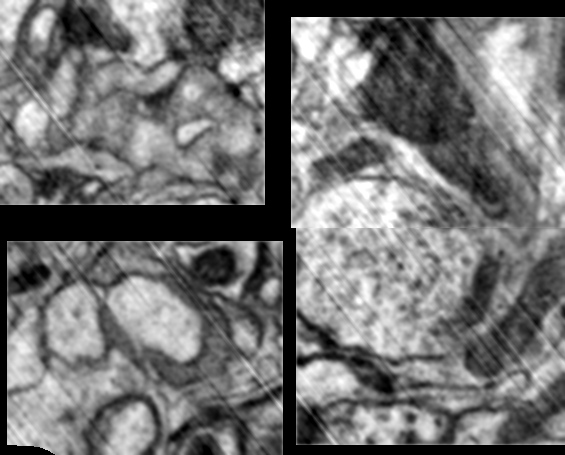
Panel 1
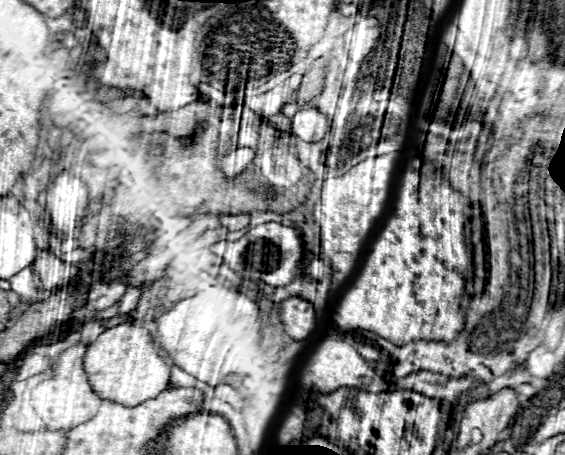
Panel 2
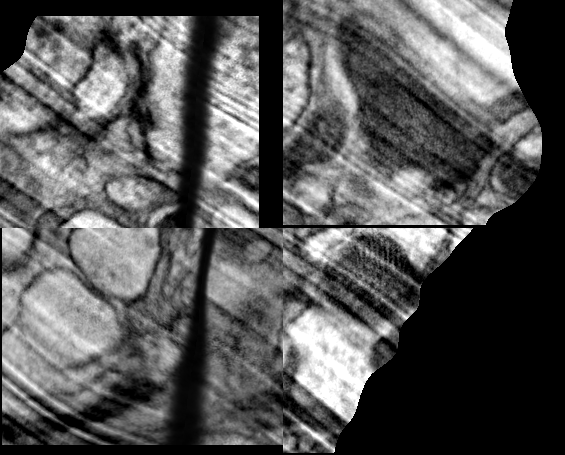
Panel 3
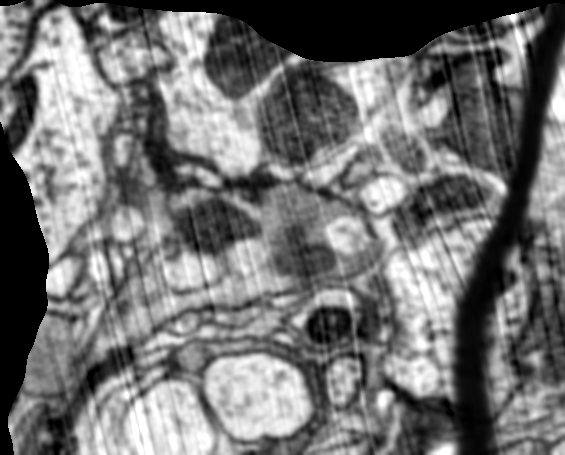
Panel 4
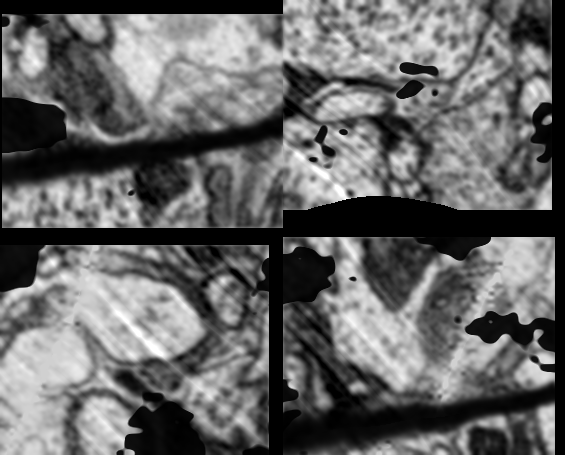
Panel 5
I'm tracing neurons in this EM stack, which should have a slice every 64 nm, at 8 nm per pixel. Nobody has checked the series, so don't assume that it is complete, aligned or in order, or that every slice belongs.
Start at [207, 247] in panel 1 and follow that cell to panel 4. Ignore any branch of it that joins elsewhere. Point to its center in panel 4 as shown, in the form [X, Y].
[330, 319]

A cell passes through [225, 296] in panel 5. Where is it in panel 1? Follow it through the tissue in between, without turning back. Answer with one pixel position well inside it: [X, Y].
[246, 337]

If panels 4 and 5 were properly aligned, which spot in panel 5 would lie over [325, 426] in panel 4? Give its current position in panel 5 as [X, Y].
[220, 346]

